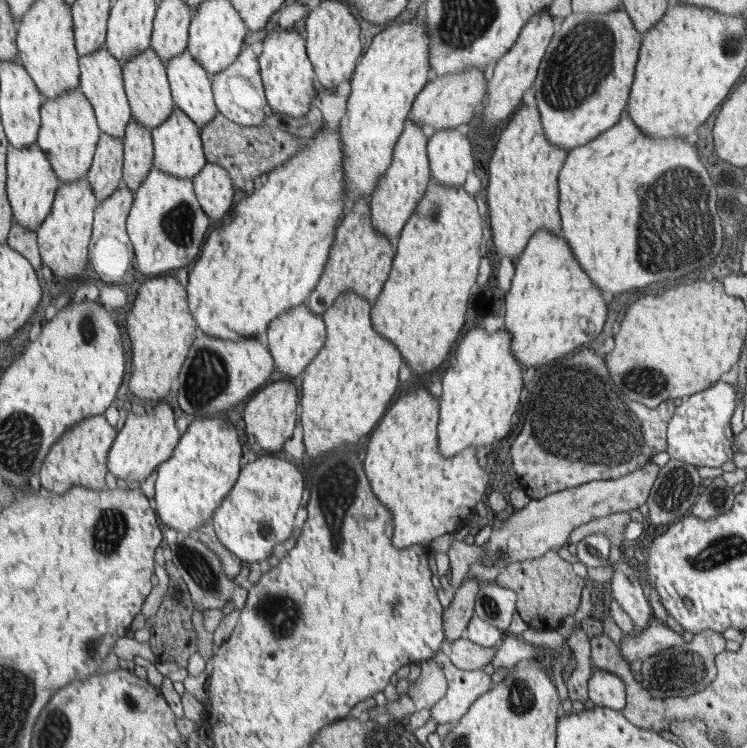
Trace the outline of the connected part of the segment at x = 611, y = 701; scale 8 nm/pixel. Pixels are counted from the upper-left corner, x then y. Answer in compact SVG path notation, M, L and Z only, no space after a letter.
M594 667L594 672L587 682L587 692L596 707L624 710L626 688L619 676Z

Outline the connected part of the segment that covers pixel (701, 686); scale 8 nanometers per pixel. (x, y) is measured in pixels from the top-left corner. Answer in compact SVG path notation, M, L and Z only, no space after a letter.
M702 630L694 636L692 642L669 649L664 654L664 662L660 662L660 654L648 657L640 672L643 675L642 688L654 699L686 697L701 692L716 678L715 657L725 650L726 642L720 632Z

